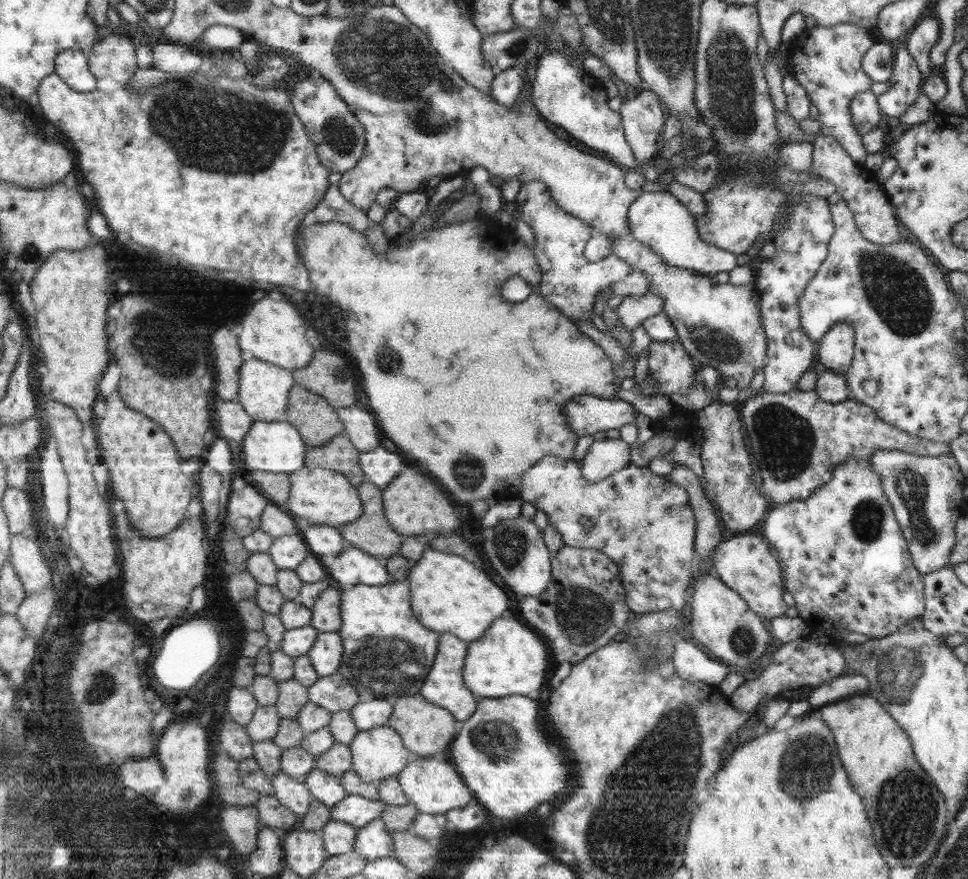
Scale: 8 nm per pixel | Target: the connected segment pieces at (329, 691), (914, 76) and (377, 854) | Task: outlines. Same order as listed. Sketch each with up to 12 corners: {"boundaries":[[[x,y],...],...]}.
{"boundaries":[[[337,672],[307,687],[309,701],[350,710],[357,690]],[[907,46],[895,50],[882,114],[900,119],[920,96],[921,70]],[[380,817],[357,830],[353,850],[367,861],[395,856]]]}

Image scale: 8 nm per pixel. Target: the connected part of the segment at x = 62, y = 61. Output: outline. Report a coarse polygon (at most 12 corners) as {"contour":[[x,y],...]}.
{"contour":[[86,50],[60,51],[54,73],[78,92],[96,89]]}

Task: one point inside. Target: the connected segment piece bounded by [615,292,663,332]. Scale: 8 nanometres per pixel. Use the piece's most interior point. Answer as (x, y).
(633, 310)

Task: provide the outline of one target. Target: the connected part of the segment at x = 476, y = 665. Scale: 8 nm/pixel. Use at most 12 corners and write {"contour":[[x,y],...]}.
{"contour":[[496,618],[462,669],[482,698],[526,697],[552,655],[522,620]]}

